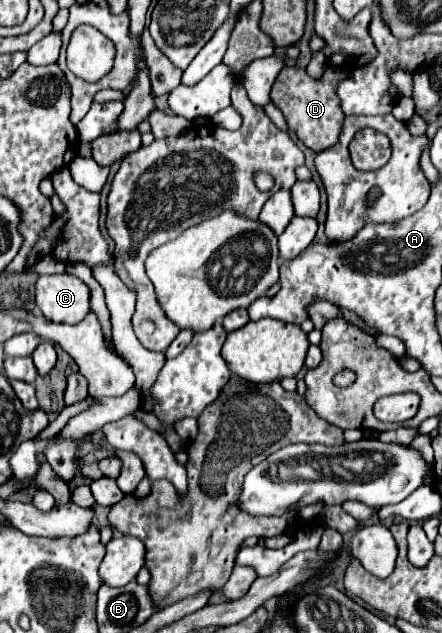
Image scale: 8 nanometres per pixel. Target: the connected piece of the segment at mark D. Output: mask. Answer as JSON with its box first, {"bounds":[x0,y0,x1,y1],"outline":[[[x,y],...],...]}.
{"bounds":[270,65,346,153],"outline":[[[332,65],[326,67],[326,71],[320,79],[308,77],[304,69],[284,67],[272,85],[270,99],[282,111],[288,127],[298,135],[298,139],[308,149],[312,149],[316,153],[332,147],[342,133],[344,113],[342,113],[342,107],[340,107],[340,101],[336,95],[336,88],[337,84],[346,77],[346,72],[343,69]]]}

